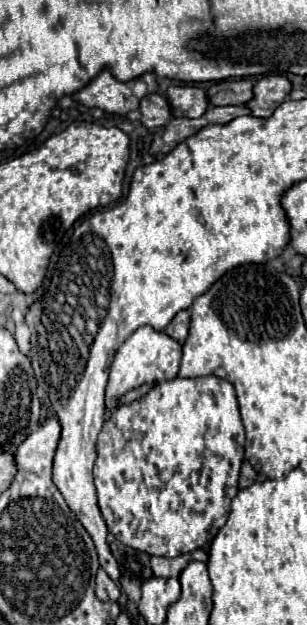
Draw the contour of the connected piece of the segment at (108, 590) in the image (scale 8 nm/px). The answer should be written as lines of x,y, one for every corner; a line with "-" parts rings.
100,568
96,576
96,596
104,602
116,602
120,598
120,588
110,580
104,568

